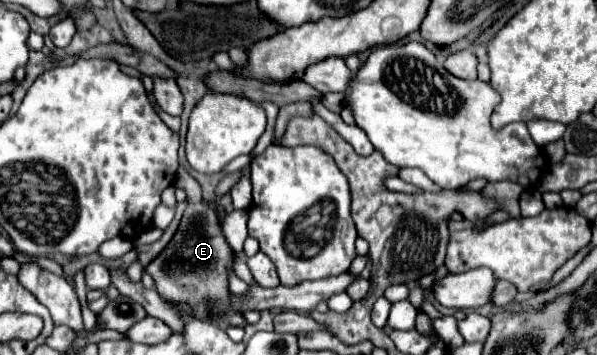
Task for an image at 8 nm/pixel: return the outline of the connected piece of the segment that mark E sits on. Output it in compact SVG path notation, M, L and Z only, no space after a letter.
M179 165L177 169L175 187L187 193L187 209L167 249L157 259L153 259L145 269L153 275L155 289L165 301L199 303L201 299L209 299L211 305L221 305L223 301L227 301L229 295L227 267L231 265L235 253L225 241L215 209L201 199L201 185L183 169L183 165Z

